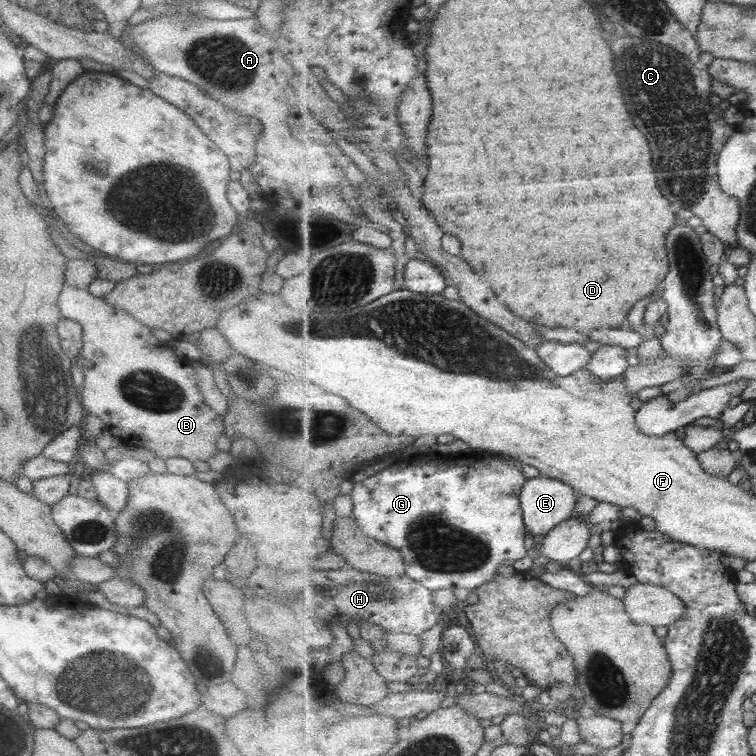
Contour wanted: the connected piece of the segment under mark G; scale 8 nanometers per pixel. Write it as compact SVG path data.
M429 452L429 454L421 454L421 456L415 456L415 458L401 461L401 464L397 463L393 466L383 469L381 472L371 475L371 477L363 479L361 482L356 482L348 487L351 492L354 502L353 517L357 520L361 529L365 531L367 536L380 540L381 543L387 544L392 548L395 548L403 557L405 565L407 566L407 575L413 578L416 582L422 584L429 591L435 592L437 590L453 590L453 589L467 589L474 590L474 592L481 586L488 584L489 582L497 579L497 568L501 564L505 564L507 560L516 561L521 560L527 556L529 549L525 548L525 534L527 534L527 525L525 525L524 510L521 507L521 493L525 488L525 483L529 481L522 472L522 462L517 458L511 458L511 456L504 456L496 453L486 452L473 452L468 455L464 455L461 460L453 460L451 456L445 456L443 458L443 464L439 462L435 466L435 454Z

